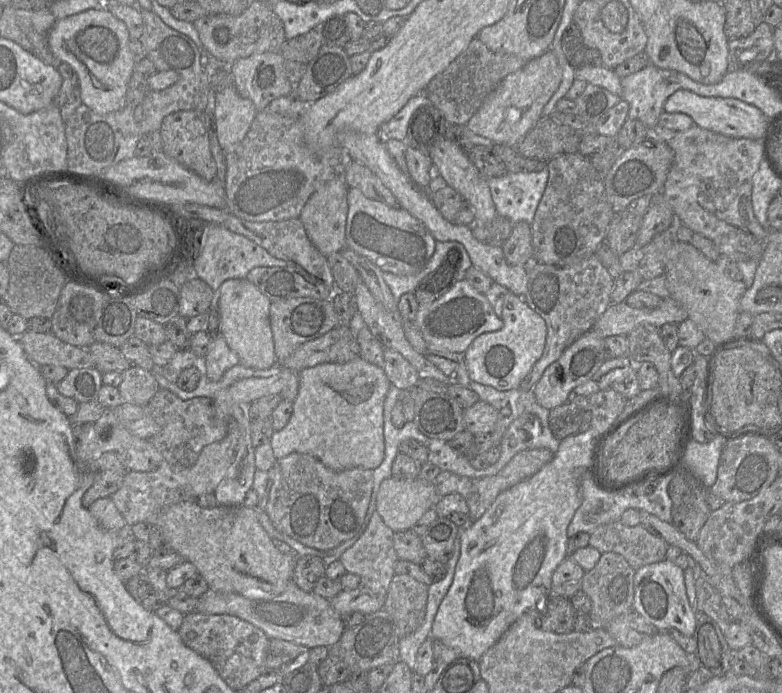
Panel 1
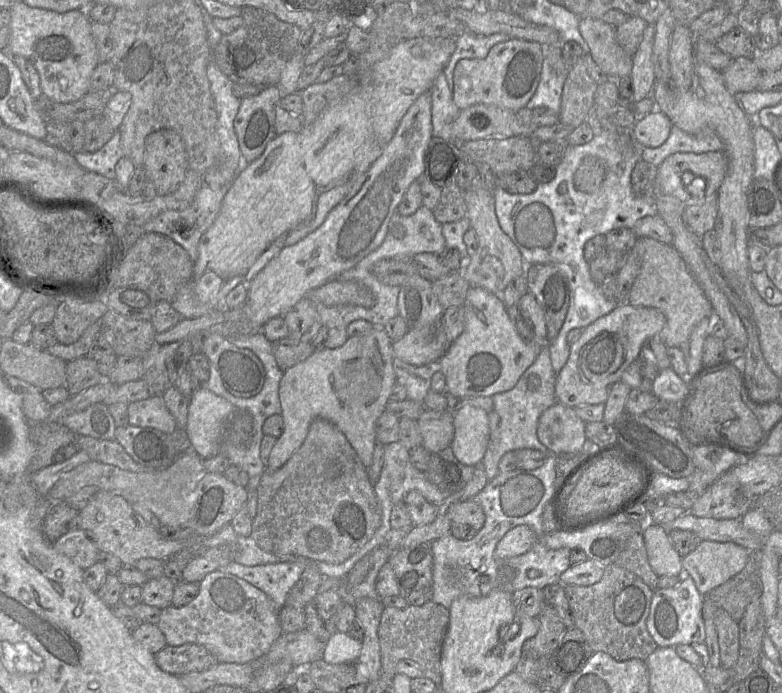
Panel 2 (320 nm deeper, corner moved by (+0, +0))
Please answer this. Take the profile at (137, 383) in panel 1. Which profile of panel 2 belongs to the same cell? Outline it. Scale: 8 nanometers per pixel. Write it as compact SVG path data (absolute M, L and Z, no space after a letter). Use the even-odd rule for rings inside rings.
M162 395L128 404L129 424L143 428L154 428L166 435L176 429L176 422L165 406Z

